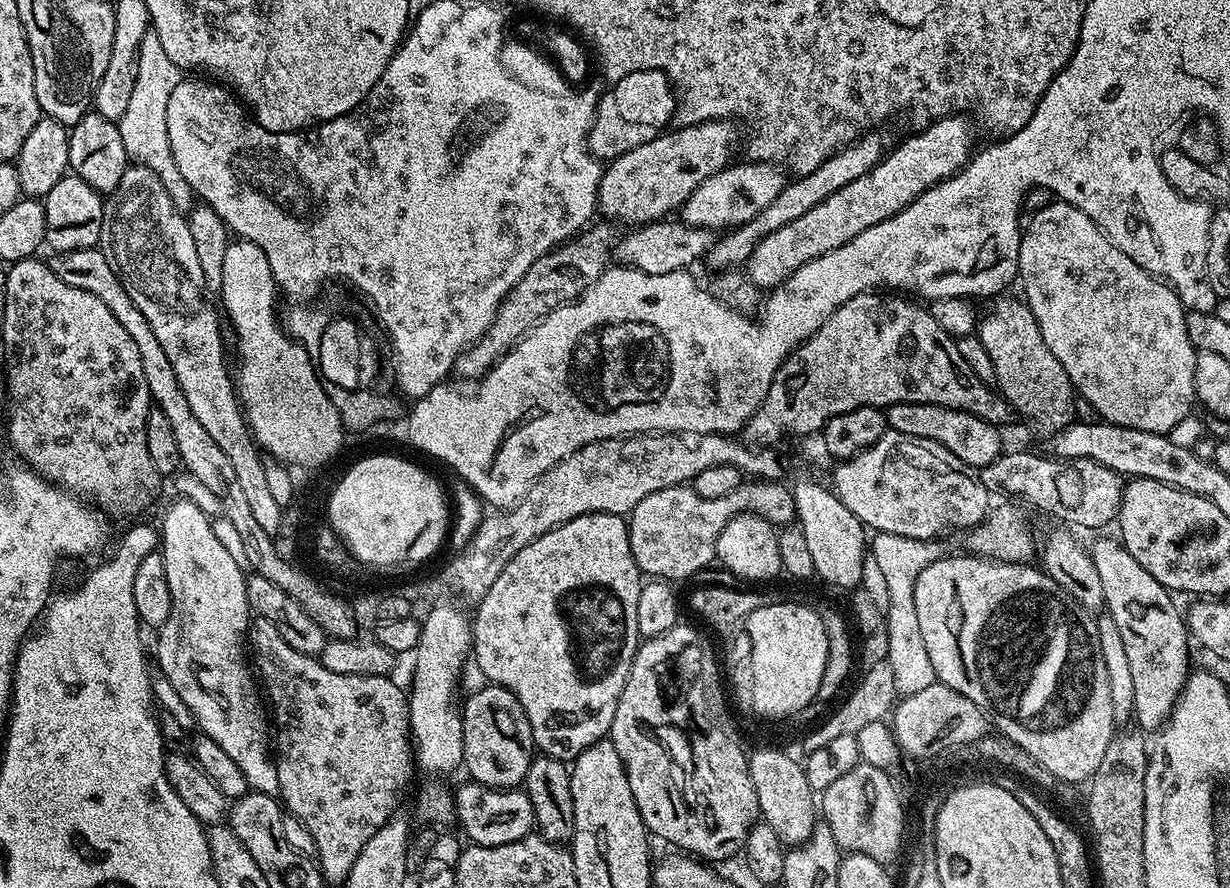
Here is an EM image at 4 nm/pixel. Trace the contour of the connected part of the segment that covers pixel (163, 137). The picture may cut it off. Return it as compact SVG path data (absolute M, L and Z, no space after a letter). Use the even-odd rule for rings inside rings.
M148 31L142 38L142 46L138 50L138 78L134 81L134 91L130 102L126 105L126 114L118 121L122 134L122 146L126 146L129 161L146 166L158 174L158 182L166 186L166 194L181 210L192 207L194 197L186 178L178 174L178 165L174 162L174 154L170 154L170 134L166 134L166 105L170 103L170 94L174 94L174 86L182 78L182 69L166 54L158 34Z

